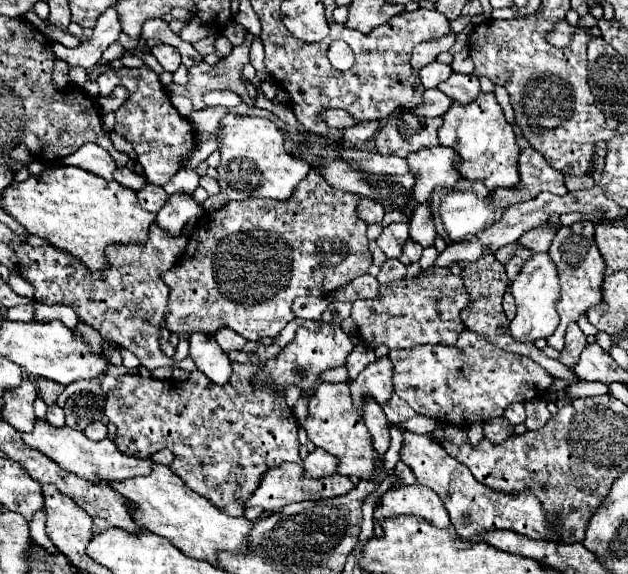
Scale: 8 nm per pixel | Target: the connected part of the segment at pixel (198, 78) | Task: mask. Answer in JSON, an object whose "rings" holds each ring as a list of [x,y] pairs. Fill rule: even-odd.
{"rings":[[[246,32],[246,42],[240,46],[234,46],[232,52],[222,58],[216,66],[208,66],[206,62],[200,62],[192,68],[188,68],[188,84],[180,86],[180,84],[170,84],[168,90],[170,94],[182,94],[186,98],[192,100],[194,110],[204,110],[204,94],[210,90],[224,90],[224,88],[232,88],[243,100],[243,102],[254,107],[254,100],[250,98],[247,90],[242,82],[242,68],[250,62],[248,52],[250,52],[250,44],[254,38],[250,38],[250,32]]]}

